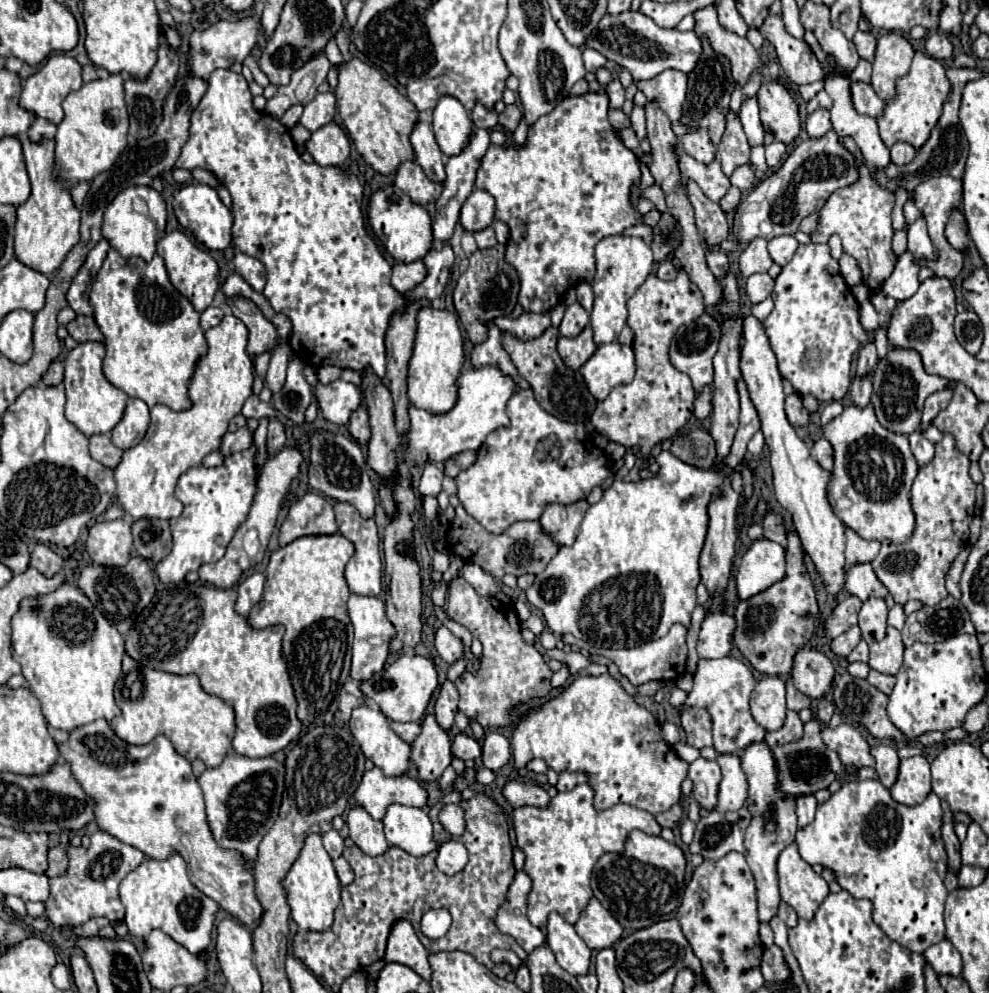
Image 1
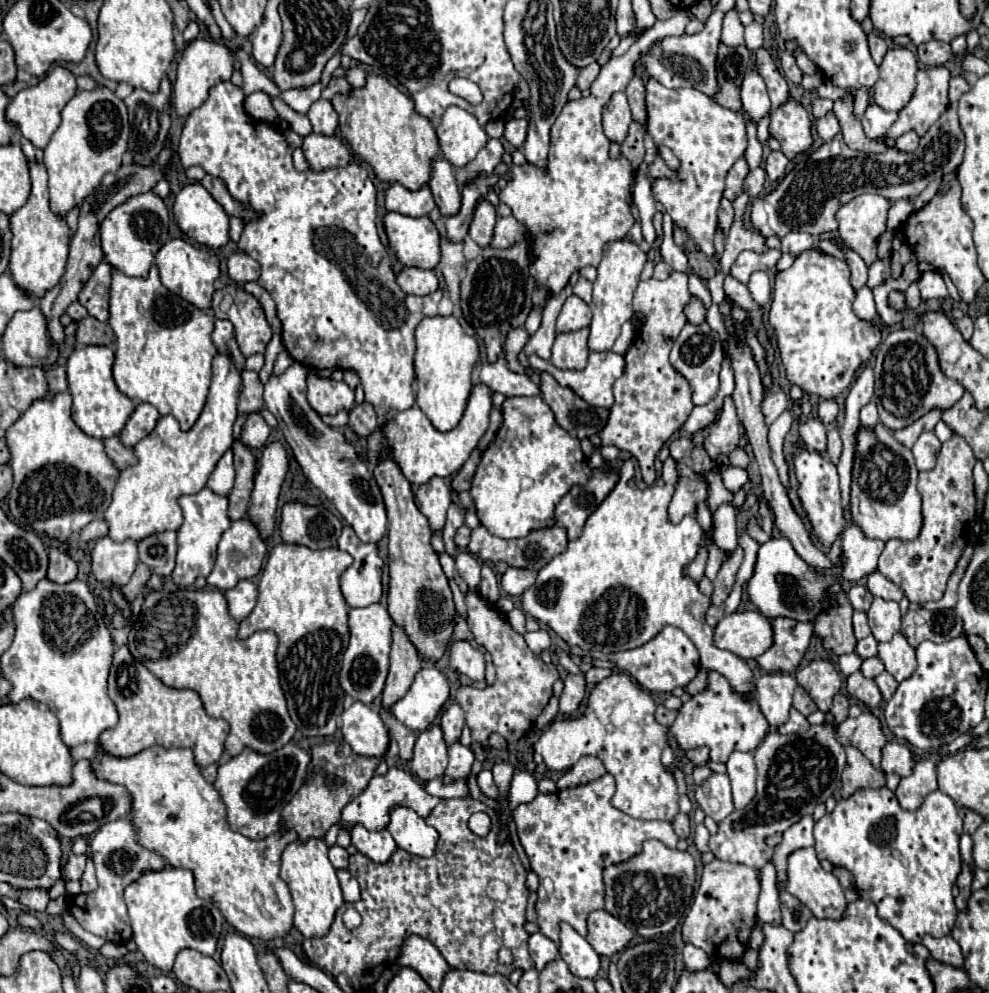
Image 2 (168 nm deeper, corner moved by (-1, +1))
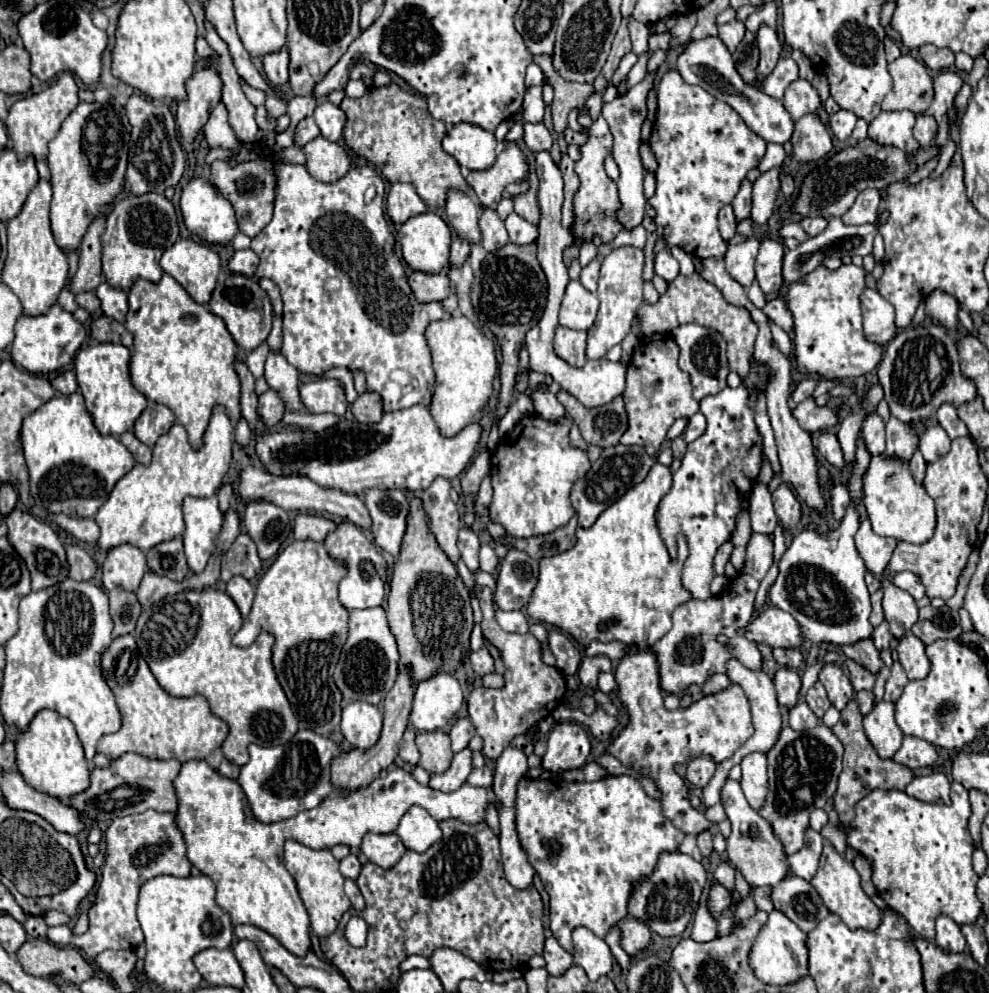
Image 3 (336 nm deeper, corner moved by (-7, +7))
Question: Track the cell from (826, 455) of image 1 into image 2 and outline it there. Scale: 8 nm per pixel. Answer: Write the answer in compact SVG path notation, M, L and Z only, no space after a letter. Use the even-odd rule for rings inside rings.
M830 427L828 429L828 449L826 449L830 461L836 465L842 453L842 439L840 439L840 429L838 427Z

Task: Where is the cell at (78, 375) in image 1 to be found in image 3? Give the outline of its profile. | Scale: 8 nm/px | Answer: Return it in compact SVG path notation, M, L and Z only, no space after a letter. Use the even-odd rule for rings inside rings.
M114 343L86 345L78 351L74 359L78 389L84 395L86 409L92 415L92 421L100 435L118 437L120 433L132 431L134 421L146 407L146 397L140 391L136 391L134 385L130 383L128 361L130 361L130 349Z

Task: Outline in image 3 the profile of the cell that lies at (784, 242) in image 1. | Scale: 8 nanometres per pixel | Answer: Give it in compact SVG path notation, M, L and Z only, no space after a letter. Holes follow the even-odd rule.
M806 217L806 219L800 221L800 225L802 225L802 229L808 233L808 237L816 237L818 233L824 231L824 227L828 225L828 221L822 219L822 217L814 217L814 219Z

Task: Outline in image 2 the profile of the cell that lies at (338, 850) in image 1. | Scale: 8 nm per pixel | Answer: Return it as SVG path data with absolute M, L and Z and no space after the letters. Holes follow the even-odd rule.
M338 845L330 847L330 861L332 861L332 865L336 869L346 869L348 867L348 853L346 853L346 849L342 849Z

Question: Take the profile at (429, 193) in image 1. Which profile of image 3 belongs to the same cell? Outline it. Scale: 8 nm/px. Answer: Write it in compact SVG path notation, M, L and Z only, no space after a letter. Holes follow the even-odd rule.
M392 183L388 197L386 197L386 209L390 219L400 225L406 219L426 213L428 207L426 203L418 197L418 193L414 191L414 187L410 183Z

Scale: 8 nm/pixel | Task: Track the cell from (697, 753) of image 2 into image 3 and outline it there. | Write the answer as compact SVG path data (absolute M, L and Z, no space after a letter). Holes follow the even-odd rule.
M700 755L700 757L694 757L688 763L686 777L696 787L704 787L710 781L710 777L714 775L714 769L716 769L716 763L712 761L712 757L710 755Z

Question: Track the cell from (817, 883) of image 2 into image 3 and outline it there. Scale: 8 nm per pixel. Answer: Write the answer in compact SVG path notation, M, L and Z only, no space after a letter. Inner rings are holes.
M830 841L824 843L816 875L810 881L820 895L823 903L836 913L850 929L872 929L872 925L880 923L880 909L870 901L870 897L860 887L860 875L852 867L852 863L844 861L844 857L832 847Z

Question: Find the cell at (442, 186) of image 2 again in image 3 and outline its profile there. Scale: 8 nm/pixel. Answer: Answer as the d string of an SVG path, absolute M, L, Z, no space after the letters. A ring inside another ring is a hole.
M448 189L446 197L446 215L456 229L456 233L470 243L480 241L480 231L478 231L478 207L470 199L466 191L460 189Z

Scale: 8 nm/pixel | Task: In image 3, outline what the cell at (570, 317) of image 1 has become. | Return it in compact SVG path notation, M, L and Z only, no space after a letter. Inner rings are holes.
M570 281L560 307L560 325L568 329L590 329L598 311L598 297L588 293L580 281Z

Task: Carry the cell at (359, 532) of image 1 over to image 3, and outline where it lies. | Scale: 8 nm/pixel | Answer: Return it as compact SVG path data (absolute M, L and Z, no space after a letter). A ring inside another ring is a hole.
M350 521L338 523L338 529L330 533L324 541L324 547L334 559L348 561L348 575L340 583L340 601L346 609L368 609L376 607L384 599L384 583L386 583L386 559L372 545L372 541Z

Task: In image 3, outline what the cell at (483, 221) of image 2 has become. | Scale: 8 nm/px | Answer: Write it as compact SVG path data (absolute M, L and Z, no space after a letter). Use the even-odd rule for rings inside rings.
M486 207L482 211L482 217L480 217L480 233L482 233L482 247L486 251L496 251L496 249L500 249L502 245L508 243L508 233L506 233L504 221L490 207Z

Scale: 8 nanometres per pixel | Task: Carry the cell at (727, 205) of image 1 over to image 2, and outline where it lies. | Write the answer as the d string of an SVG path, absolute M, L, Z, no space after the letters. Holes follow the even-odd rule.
M722 199L720 203L720 209L718 209L718 227L728 233L730 225L734 221L734 209L732 209L732 203L728 199Z

